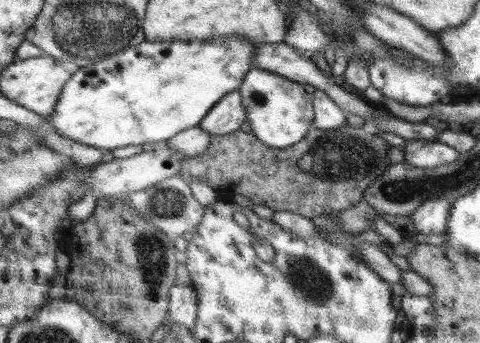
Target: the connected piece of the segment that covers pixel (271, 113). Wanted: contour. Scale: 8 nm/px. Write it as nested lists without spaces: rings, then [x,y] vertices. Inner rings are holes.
[[[252,68],[245,73],[239,85],[241,104],[247,115],[251,132],[267,147],[283,149],[299,143],[312,129],[314,120],[313,100],[304,92],[304,85],[280,74]]]

